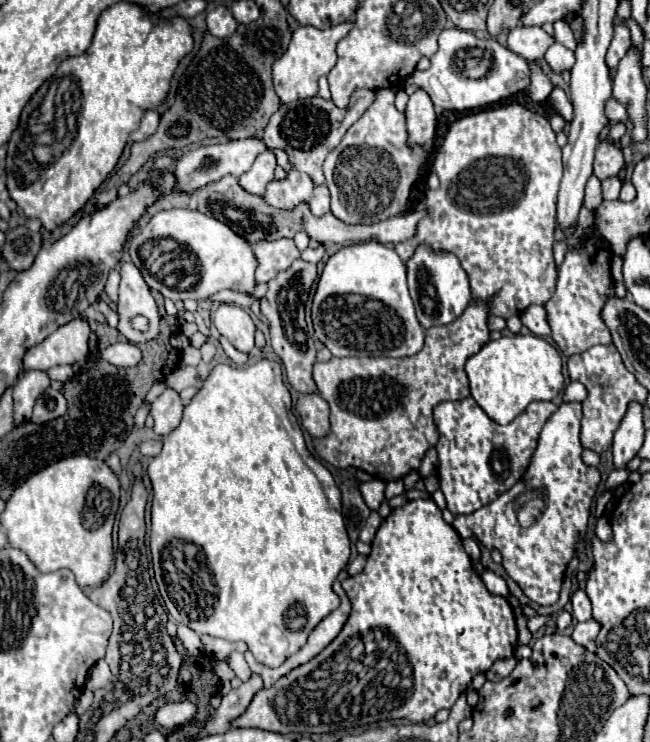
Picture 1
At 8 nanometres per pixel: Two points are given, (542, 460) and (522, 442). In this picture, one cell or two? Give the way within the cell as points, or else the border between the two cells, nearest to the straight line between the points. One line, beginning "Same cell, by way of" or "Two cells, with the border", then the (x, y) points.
Two cells, with the border (513, 487), (516, 485), (516, 482), (523, 479), (530, 465), (533, 453), (537, 448), (542, 428), (546, 420), (552, 416)

